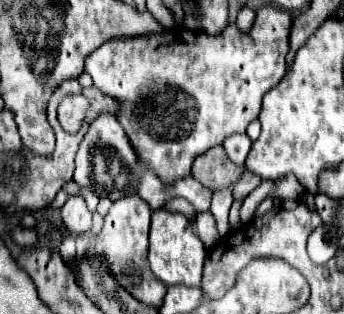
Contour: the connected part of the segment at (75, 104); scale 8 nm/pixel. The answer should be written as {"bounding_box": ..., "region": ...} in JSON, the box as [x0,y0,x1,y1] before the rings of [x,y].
{"bounding_box":[58,94,88,134],"region":[[[80,94],[76,96],[66,96],[60,106],[58,106],[58,122],[62,124],[62,128],[70,134],[76,134],[82,124],[86,122],[86,116],[88,116],[88,100]]]}

